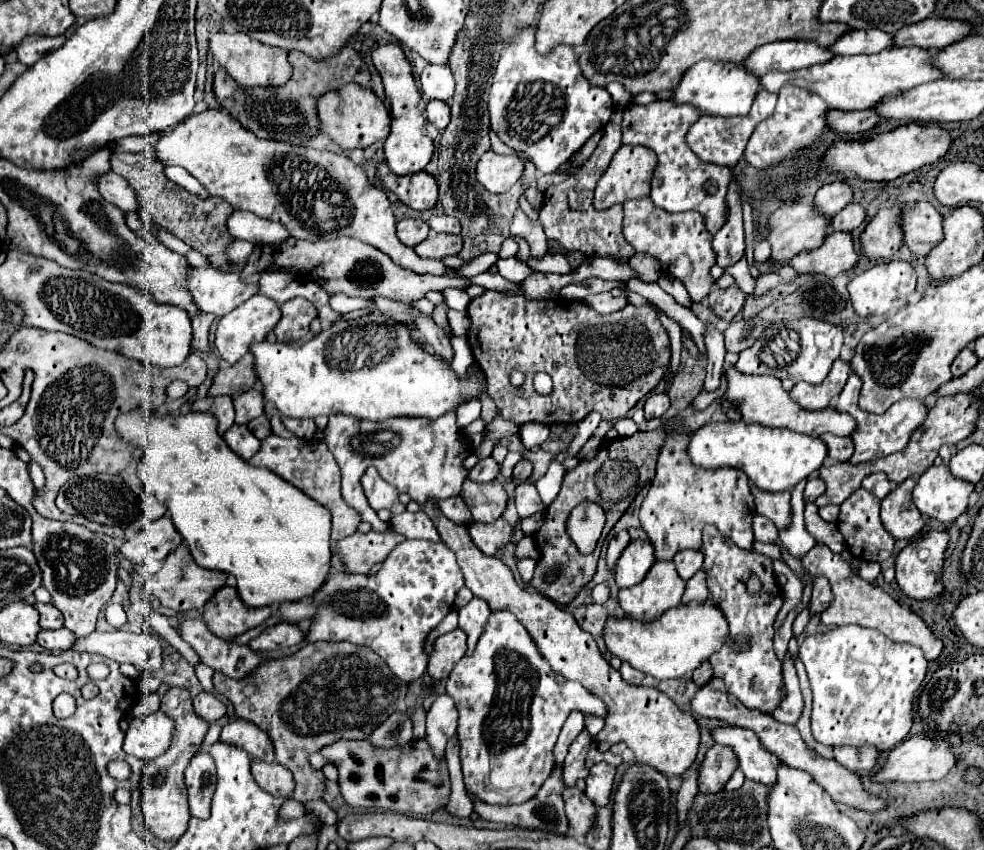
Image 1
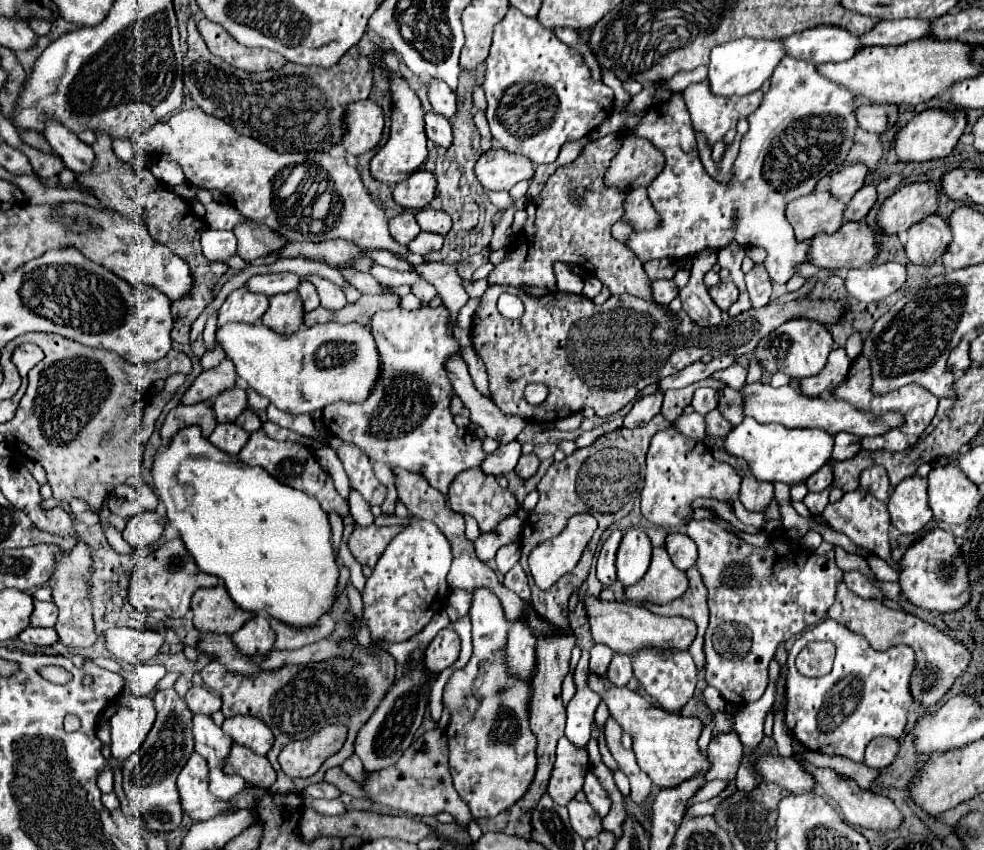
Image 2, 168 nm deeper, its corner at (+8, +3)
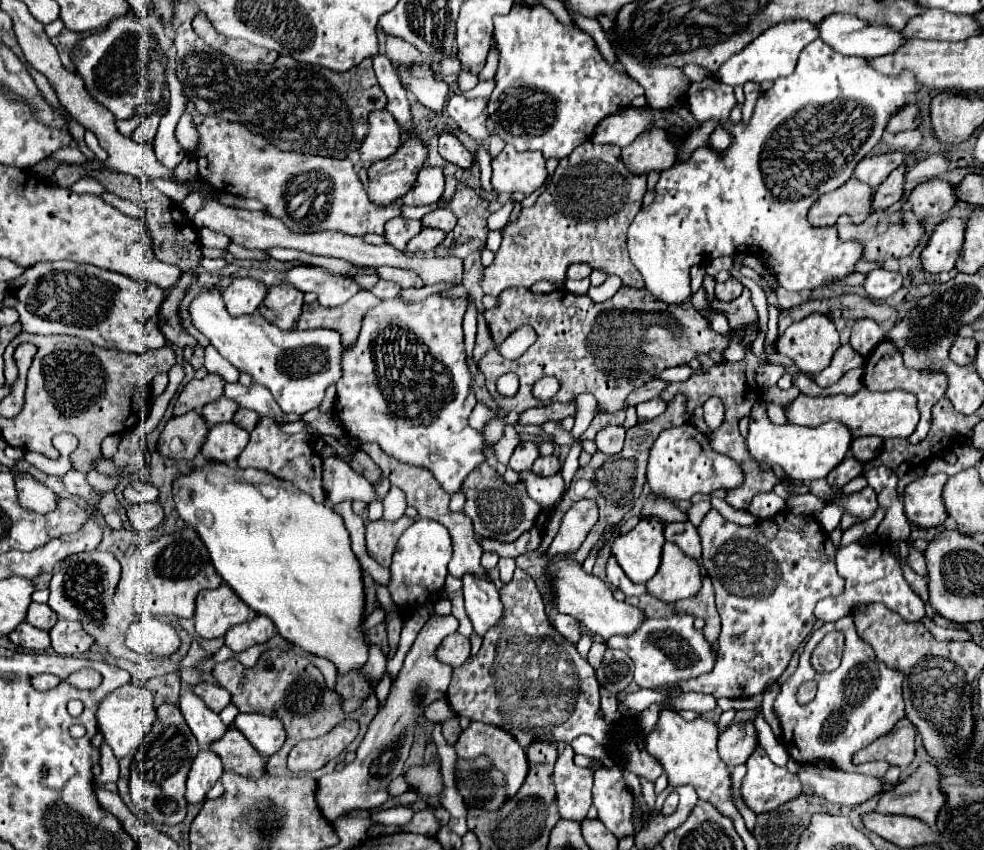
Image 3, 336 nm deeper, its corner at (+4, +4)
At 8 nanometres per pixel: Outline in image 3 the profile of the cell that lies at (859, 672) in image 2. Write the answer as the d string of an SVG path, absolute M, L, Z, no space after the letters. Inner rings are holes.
M850 615L834 623L824 623L820 629L812 633L808 643L804 645L798 659L796 673L782 685L782 693L774 701L774 709L782 725L782 743L788 749L790 757L798 763L812 763L818 759L826 759L838 765L842 771L882 777L890 767L888 763L870 761L864 765L856 765L852 763L852 755L868 747L878 737L886 735L900 719L906 717L902 681L904 681L902 671L890 669L884 663L878 665L872 647L858 637ZM830 631L842 631L846 635L842 663L832 673L814 673L814 669L810 667L810 653L816 647L816 643ZM812 679L818 683L816 697L808 705L798 705L796 689L804 681L812 681Z

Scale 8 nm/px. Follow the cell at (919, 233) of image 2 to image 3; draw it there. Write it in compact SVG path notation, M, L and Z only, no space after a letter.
M950 217L938 223L924 247L920 259L928 273L942 273L954 269L964 241L964 221Z

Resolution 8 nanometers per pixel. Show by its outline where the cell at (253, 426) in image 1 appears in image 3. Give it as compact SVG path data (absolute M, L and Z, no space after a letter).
M238 409L236 415L234 415L234 423L240 425L242 429L246 429L248 433L256 427L256 423L260 421L260 415L252 409Z

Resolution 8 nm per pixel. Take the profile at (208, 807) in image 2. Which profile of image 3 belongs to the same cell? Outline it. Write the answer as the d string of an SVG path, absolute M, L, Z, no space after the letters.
M200 751L198 757L194 759L188 781L186 781L186 799L188 803L202 803L206 793L212 789L212 785L220 779L222 775L222 761L216 757L212 751Z

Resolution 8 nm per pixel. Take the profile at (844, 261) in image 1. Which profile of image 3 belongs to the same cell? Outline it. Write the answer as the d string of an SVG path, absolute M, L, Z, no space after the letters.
M892 209L892 215L888 211L872 211L868 215L868 219L860 225L854 225L848 217L838 217L836 227L838 227L840 241L860 243L862 245L862 259L872 261L872 263L884 263L890 257L898 259L902 255L910 255L912 249L916 247L918 239L924 233L924 229L920 225L920 219L910 209L904 211L904 217L902 217L900 209Z

